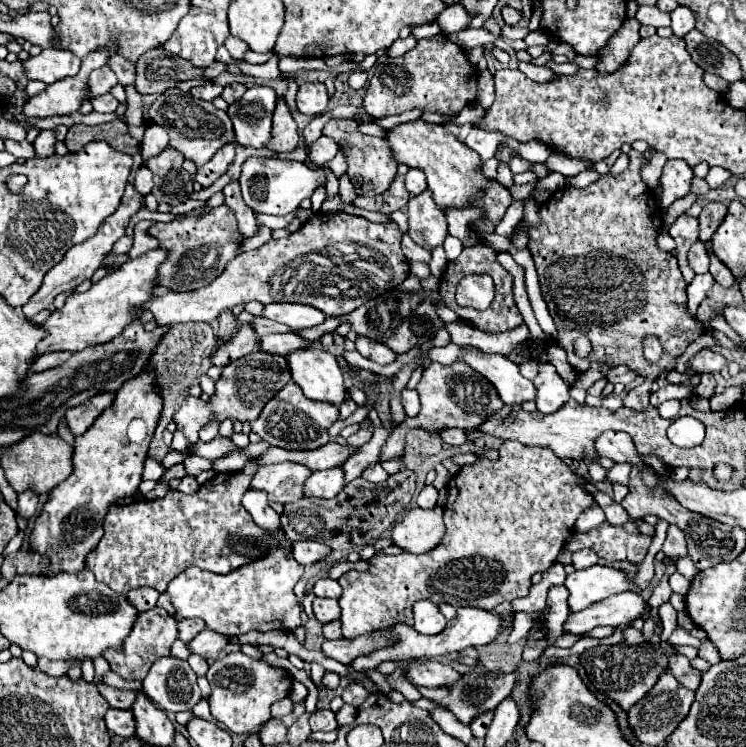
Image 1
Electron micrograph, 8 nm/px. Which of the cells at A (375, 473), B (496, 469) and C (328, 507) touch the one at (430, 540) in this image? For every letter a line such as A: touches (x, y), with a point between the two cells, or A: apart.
A: apart
B: touches (440, 541)
C: touches (399, 518)

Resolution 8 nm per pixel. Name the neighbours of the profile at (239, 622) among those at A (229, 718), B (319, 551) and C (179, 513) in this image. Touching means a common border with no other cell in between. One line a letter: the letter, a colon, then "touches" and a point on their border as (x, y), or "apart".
A: apart
B: touches (296, 560)
C: touches (217, 572)

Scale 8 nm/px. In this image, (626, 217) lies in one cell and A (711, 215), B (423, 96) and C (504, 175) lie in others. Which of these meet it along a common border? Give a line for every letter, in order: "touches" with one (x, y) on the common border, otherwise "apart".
A: apart
B: apart
C: apart

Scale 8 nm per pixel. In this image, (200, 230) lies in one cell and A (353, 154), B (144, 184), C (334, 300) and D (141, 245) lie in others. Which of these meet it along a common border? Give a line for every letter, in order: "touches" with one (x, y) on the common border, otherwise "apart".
A: apart
B: apart
C: touches (209, 282)
D: touches (156, 238)

